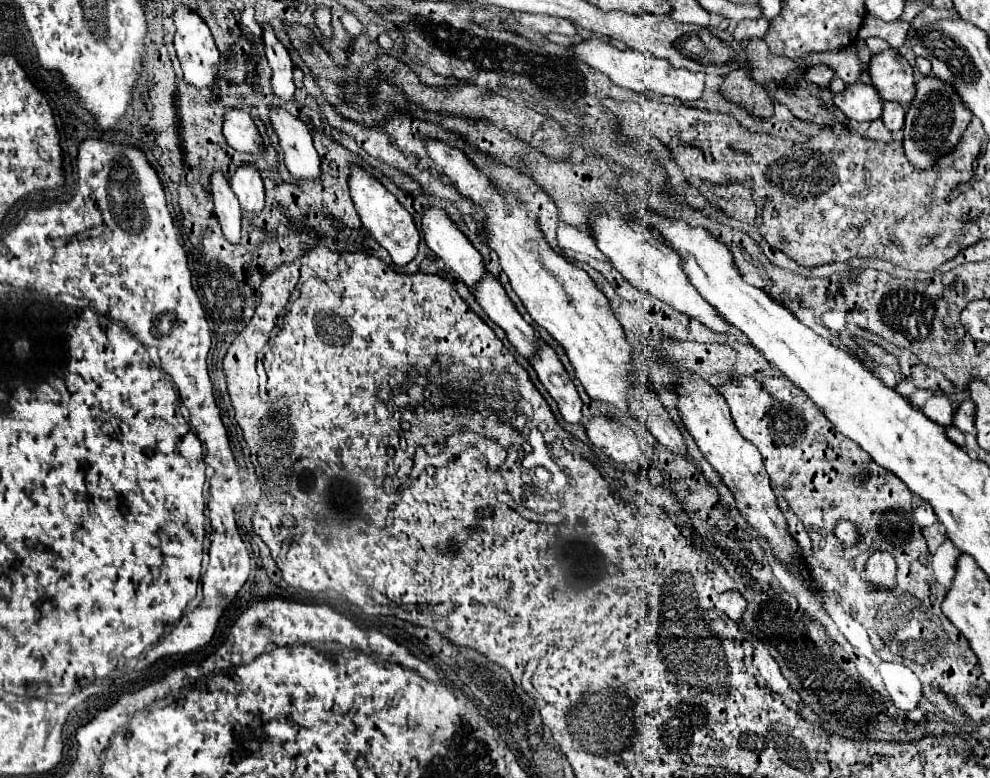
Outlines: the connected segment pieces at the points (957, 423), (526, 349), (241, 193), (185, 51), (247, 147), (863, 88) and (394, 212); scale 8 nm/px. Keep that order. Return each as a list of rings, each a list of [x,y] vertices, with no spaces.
[[[963,400],[961,406],[957,408],[955,412],[955,418],[953,418],[953,426],[959,428],[963,434],[969,434],[973,432],[973,402],[971,400]]]
[[[489,272],[485,274],[485,282],[473,292],[479,306],[485,310],[485,314],[505,330],[507,340],[515,346],[515,350],[525,358],[531,360],[537,356],[539,338],[535,336],[535,330],[531,324],[523,320],[523,316],[517,312],[515,304],[505,294],[503,286],[497,278],[493,278]]]
[[[241,166],[231,178],[231,186],[235,196],[239,198],[243,212],[261,214],[265,210],[263,182],[259,172],[253,166]]]
[[[177,8],[175,12],[175,50],[177,50],[177,58],[181,62],[183,74],[185,74],[185,82],[191,84],[197,90],[205,90],[211,88],[219,70],[219,50],[213,42],[211,30],[207,28],[207,24],[189,8]]]
[[[243,110],[225,112],[223,134],[227,138],[227,144],[237,152],[245,152],[245,154],[253,154],[253,156],[265,154],[263,138],[261,138],[255,122]]]
[[[869,84],[859,86],[847,86],[843,94],[837,94],[833,100],[843,114],[847,114],[849,120],[855,122],[873,122],[881,116],[883,102]]]
[[[351,166],[349,190],[351,190],[351,198],[355,202],[355,208],[359,212],[359,218],[363,222],[363,226],[369,230],[369,234],[391,254],[395,266],[399,266],[399,268],[407,266],[417,256],[417,252],[419,252],[417,248],[419,248],[419,240],[421,240],[411,214],[397,202],[397,198],[381,182],[377,182],[373,176],[369,176],[359,166]]]

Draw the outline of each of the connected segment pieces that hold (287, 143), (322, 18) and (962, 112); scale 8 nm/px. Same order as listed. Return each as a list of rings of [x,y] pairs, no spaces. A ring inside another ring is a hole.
[[[271,108],[271,122],[285,152],[285,166],[293,178],[321,182],[321,160],[307,126],[283,108]]]
[[[317,8],[315,16],[317,16],[317,26],[321,28],[321,32],[325,36],[331,36],[331,14],[329,14],[329,10],[327,8]]]
[[[937,78],[919,80],[917,98],[913,100],[913,106],[909,106],[905,114],[905,126],[903,126],[903,132],[905,132],[903,148],[905,148],[907,160],[919,170],[933,168],[939,162],[939,158],[955,150],[969,122],[971,122],[969,110],[961,106],[961,98],[957,98],[957,94],[953,94],[953,90],[945,86],[945,82],[937,82]]]

